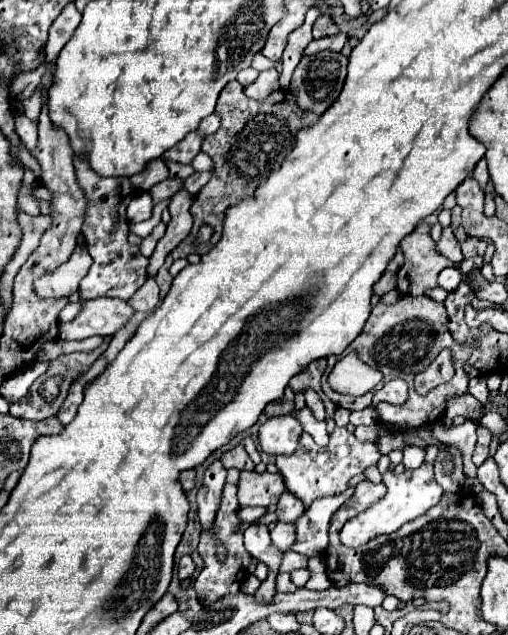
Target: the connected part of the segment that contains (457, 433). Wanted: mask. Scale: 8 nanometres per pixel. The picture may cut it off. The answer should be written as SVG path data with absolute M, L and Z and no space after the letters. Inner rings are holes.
M469 419L463 425L453 427L453 429L446 429L439 424L435 424L432 428L433 436L440 443L449 443L455 449L461 449L463 465L465 465L465 469L463 469L465 475L475 475L475 471L477 471L477 465L471 461L473 447L475 447L475 441L477 441L475 429L477 429L477 425L473 421L469 421Z

